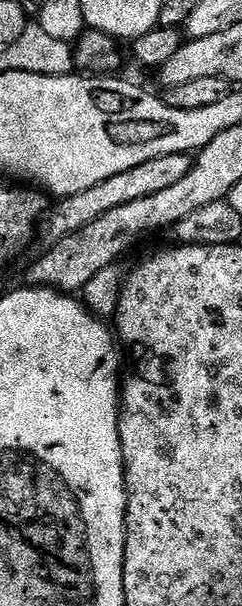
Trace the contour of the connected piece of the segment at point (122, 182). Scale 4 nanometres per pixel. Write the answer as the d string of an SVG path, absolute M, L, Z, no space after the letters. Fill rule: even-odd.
M190 154L157 156L157 160L145 160L145 164L137 164L137 168L129 168L129 172L117 172L117 176L109 176L109 180L101 180L101 184L93 184L93 188L85 188L85 192L77 192L68 198L59 198L45 222L50 241L60 242L62 238L73 232L81 232L81 228L93 224L93 220L101 220L105 212L113 212L113 208L121 208L121 204L133 204L133 200L145 200L145 196L153 196L165 188L173 188L173 184L178 184L184 176L189 176L192 161Z

